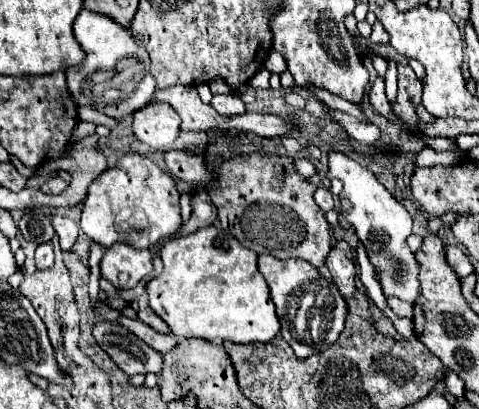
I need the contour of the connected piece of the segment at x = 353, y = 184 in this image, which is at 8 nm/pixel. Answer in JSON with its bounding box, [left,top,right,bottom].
[328,152,420,302]

